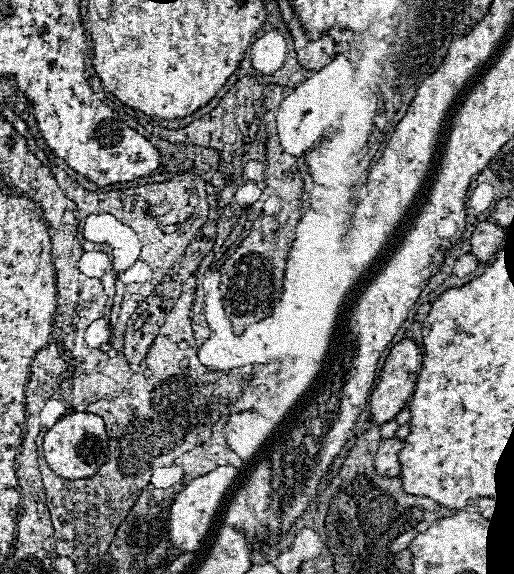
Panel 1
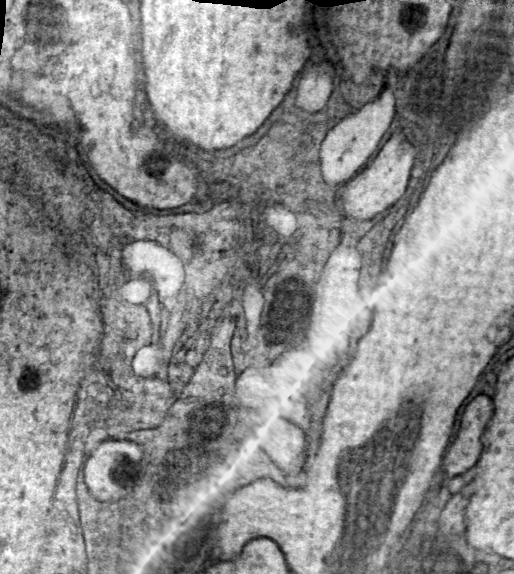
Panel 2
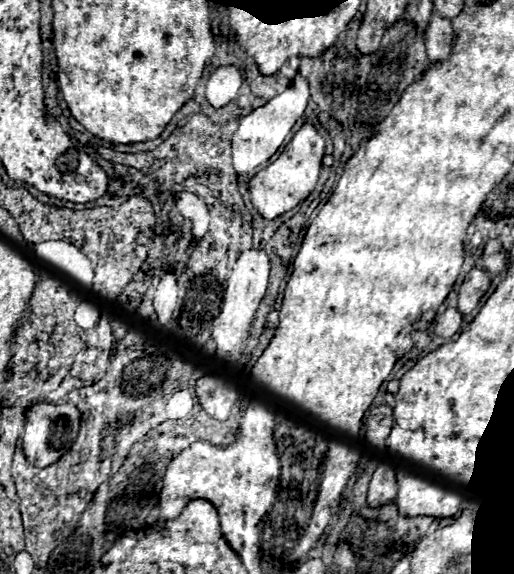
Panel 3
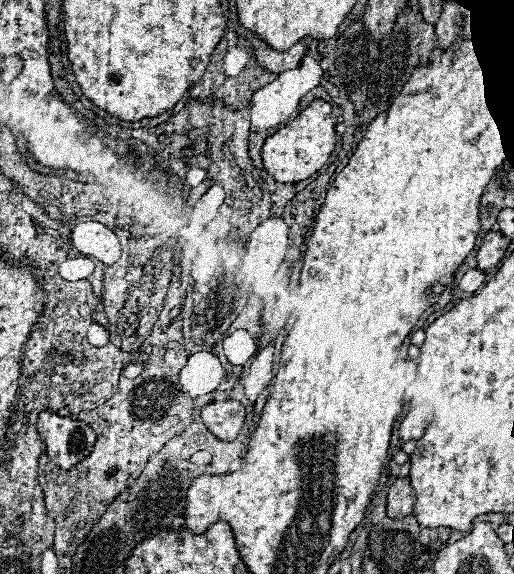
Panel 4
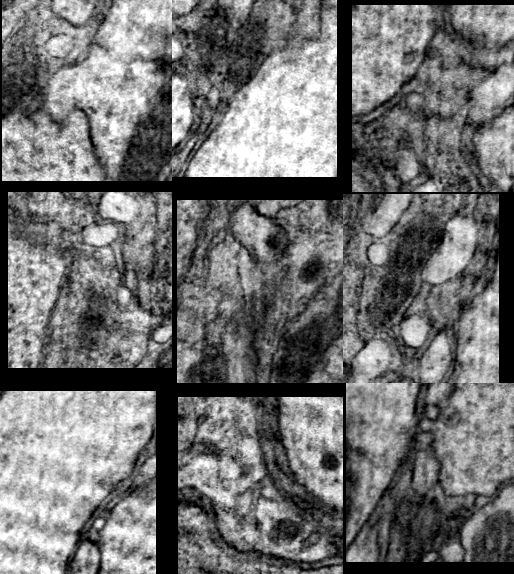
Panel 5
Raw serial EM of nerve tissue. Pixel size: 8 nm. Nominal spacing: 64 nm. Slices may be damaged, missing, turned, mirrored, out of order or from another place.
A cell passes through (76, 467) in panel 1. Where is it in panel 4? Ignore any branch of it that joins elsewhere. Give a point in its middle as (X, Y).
(68, 442)

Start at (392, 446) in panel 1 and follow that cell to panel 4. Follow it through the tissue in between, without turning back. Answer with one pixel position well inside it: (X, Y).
(401, 502)

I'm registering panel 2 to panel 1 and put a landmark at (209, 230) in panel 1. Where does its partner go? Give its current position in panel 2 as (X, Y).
(253, 258)

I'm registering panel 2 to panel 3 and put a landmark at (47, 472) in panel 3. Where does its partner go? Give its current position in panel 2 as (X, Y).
(110, 501)

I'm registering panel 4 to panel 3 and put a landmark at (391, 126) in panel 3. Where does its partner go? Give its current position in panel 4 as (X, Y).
(403, 99)

